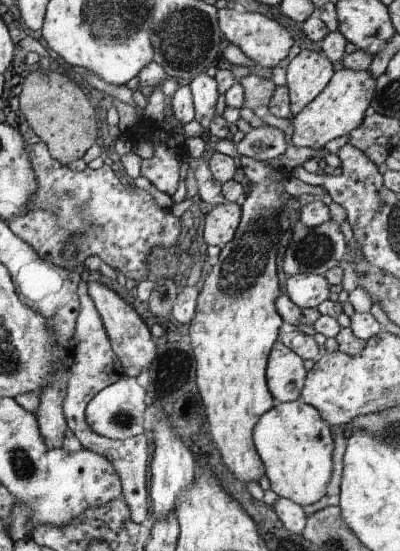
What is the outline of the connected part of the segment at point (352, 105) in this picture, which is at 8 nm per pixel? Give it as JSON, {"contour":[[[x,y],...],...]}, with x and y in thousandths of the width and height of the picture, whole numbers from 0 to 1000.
{"contour":[[[860,122],[835,131],[820,156],[730,214],[733,263],[783,270],[810,269],[825,254],[890,236],[905,225],[910,203],[930,185],[940,154],[943,147],[923,125],[880,127]]]}

